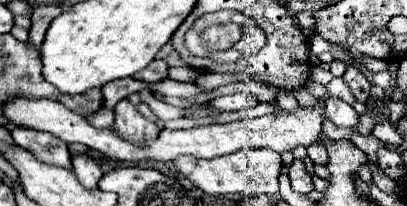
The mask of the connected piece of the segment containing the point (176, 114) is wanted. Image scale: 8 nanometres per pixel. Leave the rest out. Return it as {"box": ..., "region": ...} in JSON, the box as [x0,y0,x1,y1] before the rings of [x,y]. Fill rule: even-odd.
{"box":[139,90,186,122],"region":[[[142,90],[139,94],[141,101],[146,103],[150,107],[153,114],[163,122],[186,116],[183,109],[157,100],[149,90]]]}

